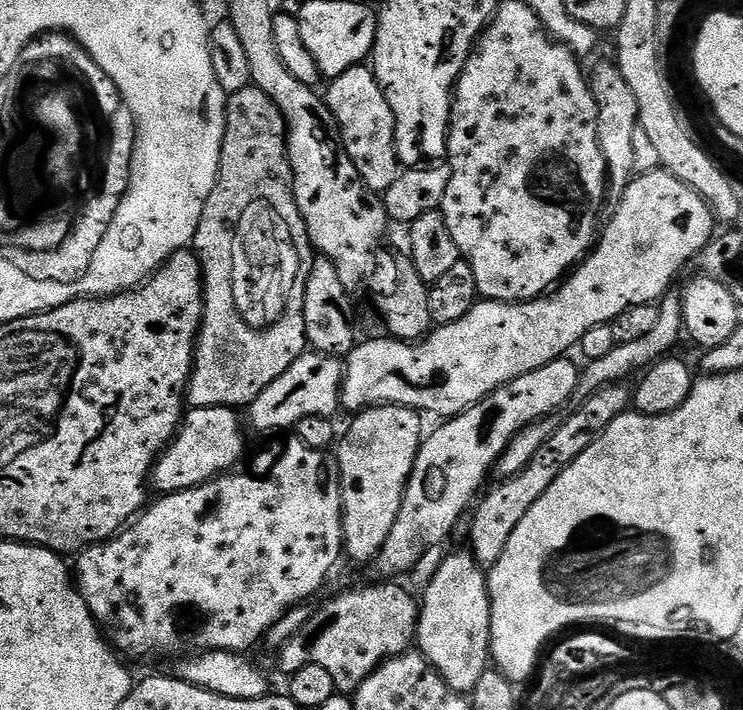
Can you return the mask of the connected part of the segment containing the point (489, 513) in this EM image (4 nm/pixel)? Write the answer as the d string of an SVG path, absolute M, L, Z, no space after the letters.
M627 383L605 384L598 391L592 393L583 401L584 404L568 421L557 423L554 434L550 434L548 441L516 476L509 476L501 479L500 484L496 484L488 493L483 493L484 501L475 505L476 513L472 516L472 545L470 551L475 556L476 561L482 566L491 566L502 558L502 550L506 550L506 542L510 542L510 534L518 530L518 522L526 518L526 510L550 490L550 486L590 446L596 437L614 422L623 412L629 411L632 404L633 389Z

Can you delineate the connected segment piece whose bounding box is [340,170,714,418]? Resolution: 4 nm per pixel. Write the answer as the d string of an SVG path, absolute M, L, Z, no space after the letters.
M663 170L640 172L632 179L609 220L612 221L605 228L603 225L588 255L551 294L522 300L519 304L481 299L458 322L433 327L424 339L415 342L361 339L343 361L340 408L355 414L378 404L401 404L421 414L433 412L439 418L460 416L503 384L561 359L571 348L573 351L590 326L611 324L615 316L630 306L659 301L671 289L668 287L672 279L699 257L714 236L714 217L708 204L677 176Z

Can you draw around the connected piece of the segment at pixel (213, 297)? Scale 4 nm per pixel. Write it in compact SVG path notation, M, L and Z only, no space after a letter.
M254 86L243 88L228 96L226 130L222 142L218 178L206 202L206 210L202 210L202 222L198 222L198 230L191 243L196 256L200 259L200 270L204 273L204 317L200 320L200 335L196 338L196 355L186 393L187 403L194 408L243 409L251 404L254 398L258 398L258 394L262 394L262 390L266 390L266 386L270 386L274 378L281 376L295 360L304 355L308 343L303 324L303 296L306 294L307 276L293 274L290 277L291 280L298 280L290 298L290 312L286 318L278 316L278 320L274 322L280 324L266 334L250 332L252 326L242 322L244 310L240 308L234 316L230 308L230 280L239 280L245 275L246 261L252 260L252 252L244 249L244 244L248 244L252 236L244 232L240 240L234 240L234 234L224 225L226 213L229 212L232 202L238 198L246 198L244 208L256 208L256 212L260 212L262 202L280 204L288 212L295 212L292 208L292 202L296 200L292 189L292 167L288 161L288 127L282 118L282 110L278 110L278 106L274 106L274 102L270 102L270 98L266 98L266 94L262 94L262 90Z

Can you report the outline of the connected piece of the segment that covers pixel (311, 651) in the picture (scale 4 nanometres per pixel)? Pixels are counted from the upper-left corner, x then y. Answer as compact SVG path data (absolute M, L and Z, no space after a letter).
M368 584L365 588L356 588L353 592L344 592L341 596L336 596L333 600L328 600L321 606L317 612L313 611L309 615L308 620L304 623L295 634L289 638L286 643L279 645L276 656L276 664L285 672L285 677L292 677L298 670L302 670L302 666L322 666L330 674L330 678L334 678L334 686L337 693L340 694L354 694L362 686L362 682L366 682L366 678L370 678L370 674L374 674L374 670L380 667L386 660L392 659L394 656L402 656L405 652L413 647L416 639L416 623L420 621L420 609L418 607L417 597L412 597L406 589L400 584Z

